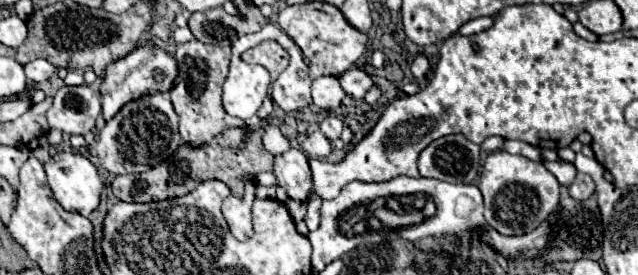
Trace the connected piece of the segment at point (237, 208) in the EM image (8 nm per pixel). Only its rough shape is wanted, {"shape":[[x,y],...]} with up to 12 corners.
{"shape":[[244,181],[244,199],[224,201],[222,213],[238,241],[252,237],[256,183]]}

